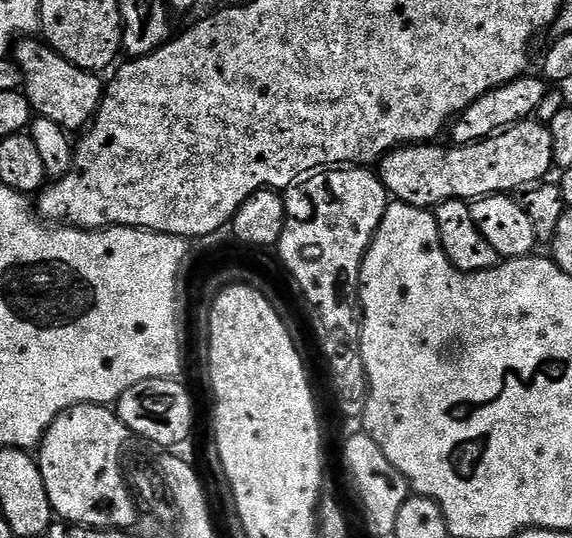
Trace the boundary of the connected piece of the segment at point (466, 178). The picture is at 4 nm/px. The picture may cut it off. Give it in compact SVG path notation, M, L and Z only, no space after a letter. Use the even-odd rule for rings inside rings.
M523 121L514 127L507 127L489 139L482 139L478 143L469 143L467 147L449 145L450 147L434 147L433 142L417 145L403 145L395 147L377 164L376 174L386 186L387 192L397 202L407 203L413 207L433 209L444 201L464 199L473 201L484 199L488 195L514 193L525 189L532 183L545 180L549 171L554 167L552 157L552 133L549 126L537 121Z

